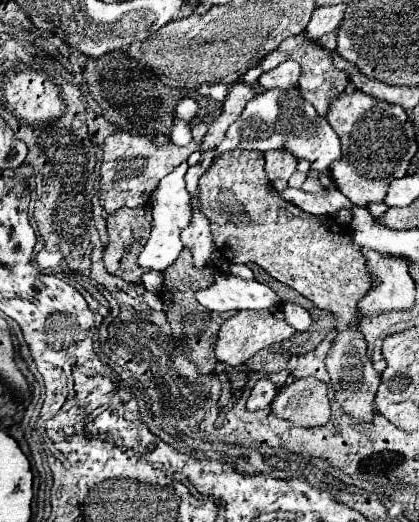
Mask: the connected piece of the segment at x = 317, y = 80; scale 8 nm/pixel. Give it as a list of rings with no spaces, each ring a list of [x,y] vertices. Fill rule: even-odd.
[[[305,33],[297,35],[297,37],[289,37],[285,39],[273,53],[269,53],[269,57],[265,57],[265,61],[261,61],[261,69],[263,71],[269,71],[269,69],[275,69],[279,63],[287,61],[287,59],[293,59],[301,65],[301,77],[303,77],[303,97],[317,109],[317,113],[321,117],[327,115],[329,111],[329,105],[335,97],[339,97],[339,93],[345,91],[347,87],[347,75],[343,71],[339,71],[331,59],[329,59],[329,51],[323,49],[321,45],[317,45],[315,41],[309,41],[305,37]]]

